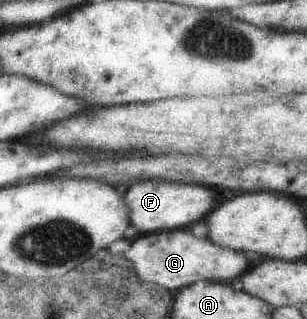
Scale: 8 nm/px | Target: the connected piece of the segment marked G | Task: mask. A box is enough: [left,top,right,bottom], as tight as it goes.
[123,229,251,294]

